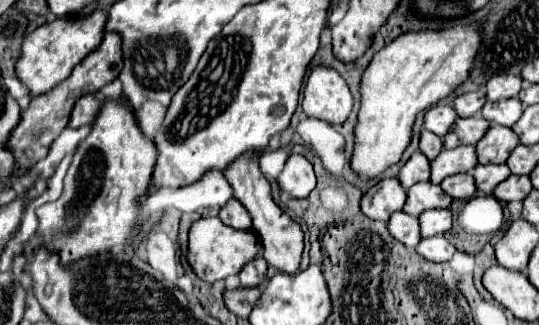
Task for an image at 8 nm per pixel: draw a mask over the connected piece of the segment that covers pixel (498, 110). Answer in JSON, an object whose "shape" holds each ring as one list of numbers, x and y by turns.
{"shape":[[519,94,513,98,505,98,501,102,487,102,481,110,481,116,493,124,501,126,513,126,523,114,523,104,519,100]]}

